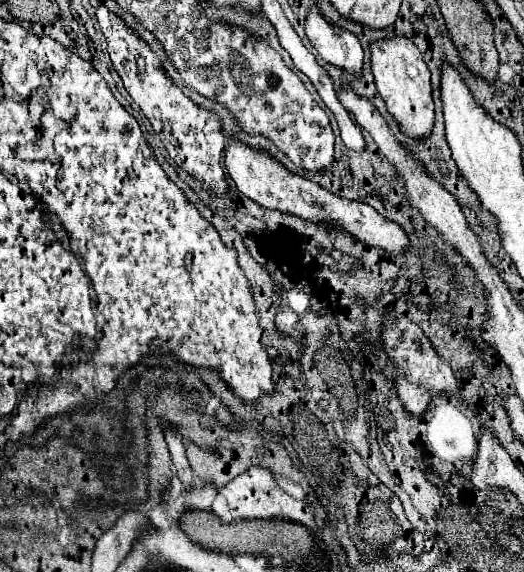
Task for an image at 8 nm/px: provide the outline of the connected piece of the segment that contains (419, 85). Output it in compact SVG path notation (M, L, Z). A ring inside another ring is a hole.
M396 35L386 37L370 43L370 65L376 79L378 93L386 101L388 111L396 117L402 131L410 137L424 137L432 131L434 125L434 101L432 101L432 87L430 87L430 71L422 59L422 53L410 43L408 37Z

